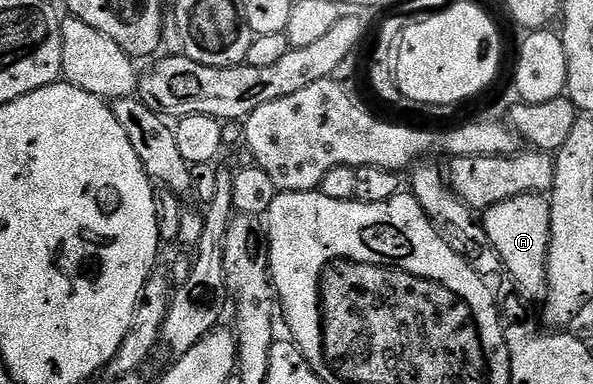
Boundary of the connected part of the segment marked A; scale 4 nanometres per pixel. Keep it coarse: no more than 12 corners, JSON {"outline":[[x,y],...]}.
{"outline":[[551,201],[483,211],[490,244],[525,303],[548,297]]}

